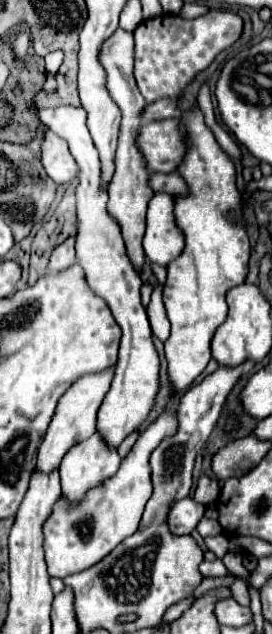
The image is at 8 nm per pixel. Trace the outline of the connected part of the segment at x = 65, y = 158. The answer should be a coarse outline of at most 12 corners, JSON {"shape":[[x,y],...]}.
{"shape":[[50,130],[42,164],[56,184],[78,176],[68,144]]}

